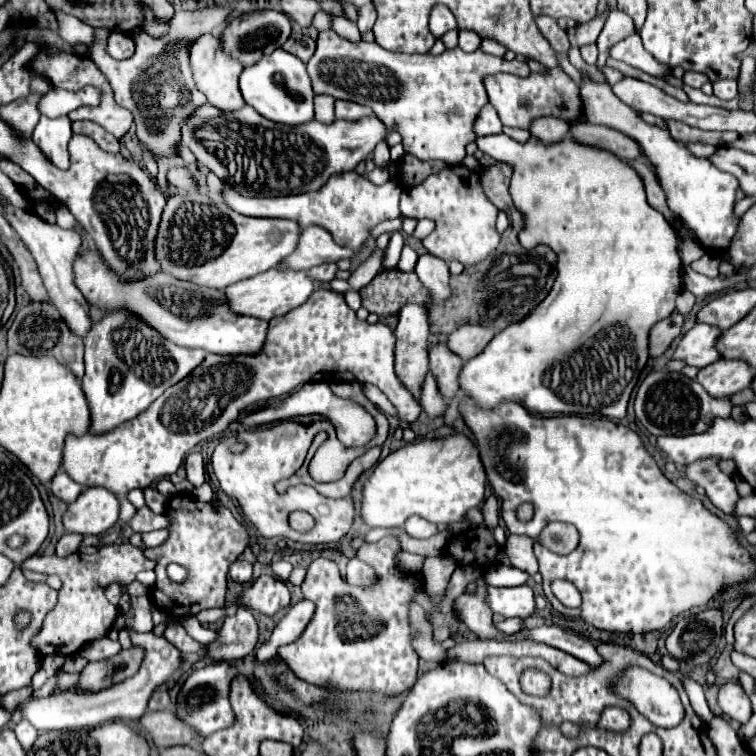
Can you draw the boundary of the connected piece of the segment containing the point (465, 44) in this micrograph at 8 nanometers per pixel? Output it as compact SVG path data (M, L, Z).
M459 30L459 48L465 52L473 52L479 48L481 36L477 36L473 30Z

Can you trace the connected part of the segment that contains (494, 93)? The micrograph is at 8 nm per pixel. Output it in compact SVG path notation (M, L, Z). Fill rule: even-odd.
M553 68L547 74L531 74L527 78L519 78L513 74L495 74L485 78L489 102L499 114L503 126L529 128L531 120L537 116L559 116L567 122L573 122L581 116L581 94L579 86L561 70Z

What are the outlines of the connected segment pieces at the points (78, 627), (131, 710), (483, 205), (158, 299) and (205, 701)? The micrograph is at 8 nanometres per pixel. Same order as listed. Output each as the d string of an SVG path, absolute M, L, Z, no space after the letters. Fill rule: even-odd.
M133 544L103 546L97 554L71 554L67 558L57 556L31 556L21 562L21 570L33 570L43 574L55 574L61 578L63 586L59 590L59 602L51 609L44 621L41 632L35 636L33 644L39 652L47 654L47 648L59 650L65 656L79 652L87 642L103 638L117 618L117 608L105 598L105 588L111 582L133 582L137 572L153 570L153 560L143 556L143 550Z
M127 628L131 642L135 646L141 646L143 650L143 662L138 672L127 678L123 686L113 686L105 688L97 694L75 694L75 692L57 692L47 698L29 698L21 704L21 710L25 718L37 728L37 730L83 730L83 728L97 728L109 720L137 720L143 716L147 710L147 700L151 698L151 692L163 684L173 670L179 668L181 664L181 654L179 650L167 642L163 636L157 638L153 632L141 634L135 632L133 628Z
M463 164L445 166L441 172L429 176L425 184L409 188L409 192L401 192L401 214L417 220L431 218L435 222L435 230L423 240L423 246L445 262L459 260L461 264L469 266L493 254L501 238L495 228L497 212L497 206L483 194L481 174Z
M93 246L77 254L77 260L73 262L73 276L77 288L83 292L85 300L91 306L101 308L103 312L109 312L109 308L129 308L129 312L137 312L145 324L157 328L161 336L177 346L201 348L205 352L225 356L239 356L259 352L261 344L265 344L267 322L233 314L221 290L201 288L191 282L177 280L165 272L143 276L141 280L117 280L117 276L105 268L101 254Z
M213 662L213 664L205 666L203 670L193 672L183 682L183 686L179 690L177 704L175 704L177 718L183 720L189 728L193 728L201 738L209 736L211 732L217 732L221 728L231 726L233 724L233 712L231 712L231 704L229 704L229 684L235 676L237 676L237 672L227 662ZM211 694L213 694L213 698L211 698Z

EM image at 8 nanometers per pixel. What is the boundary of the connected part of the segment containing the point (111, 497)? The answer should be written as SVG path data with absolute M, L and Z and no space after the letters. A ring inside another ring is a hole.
M85 488L63 514L65 530L81 536L99 536L115 526L117 520L119 498L105 488Z

